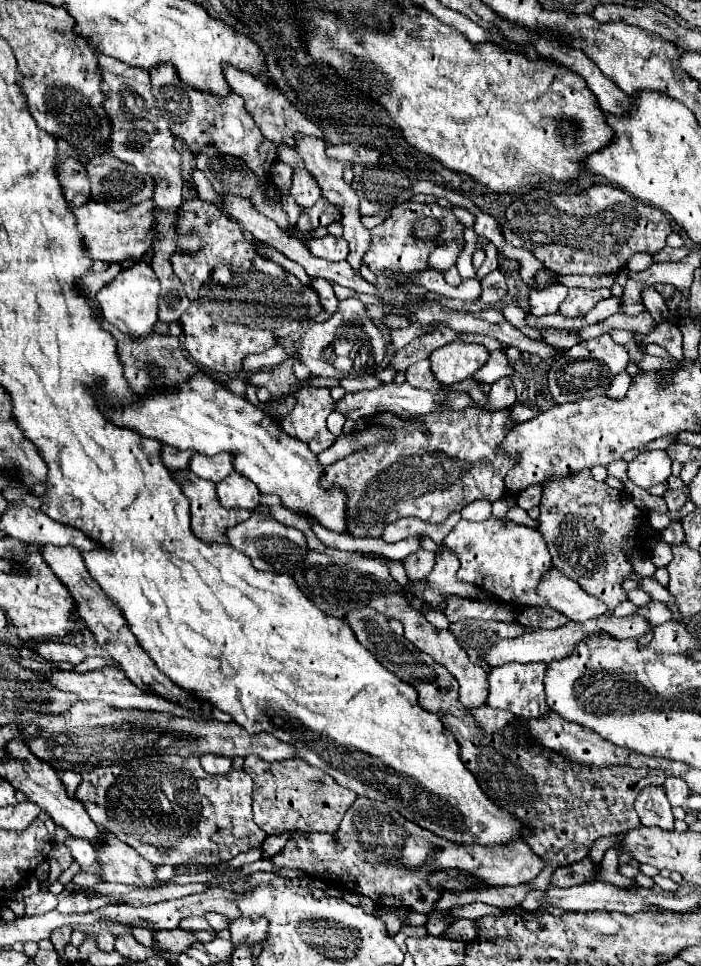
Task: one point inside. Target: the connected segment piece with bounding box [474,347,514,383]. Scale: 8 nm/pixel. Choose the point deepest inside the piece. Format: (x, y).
(496, 367)

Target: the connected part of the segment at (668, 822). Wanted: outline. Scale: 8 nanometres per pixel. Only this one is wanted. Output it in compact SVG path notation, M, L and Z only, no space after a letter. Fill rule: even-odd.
M648 785L636 797L634 809L646 827L660 827L660 829L674 829L674 815L672 807L666 799L666 791L662 785Z

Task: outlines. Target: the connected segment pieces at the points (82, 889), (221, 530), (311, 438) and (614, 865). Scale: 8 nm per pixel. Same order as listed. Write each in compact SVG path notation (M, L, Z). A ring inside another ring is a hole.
M78 873L72 879L72 889L66 889L60 885L60 893L64 895L74 895L74 897L98 897L108 903L124 903L132 907L142 907L142 905L152 905L168 899L180 899L190 893L202 893L206 889L204 883L190 883L190 885L178 885L178 883L166 883L162 887L130 887L130 885L120 885L120 883L94 883L88 885L82 881L82 873Z
M178 471L174 473L174 479L182 485L182 491L186 491L190 499L192 531L206 545L226 545L228 527L234 527L252 515L248 509L222 507L214 493L212 481L206 483L200 477L194 477L190 471Z
M306 387L298 393L298 405L294 405L294 411L286 417L282 429L290 437L304 441L310 451L318 455L336 441L336 435L326 427L326 419L332 409L334 401L326 387Z
M614 847L608 849L608 853L604 855L602 869L598 873L598 881L606 881L606 883L614 883L614 885L636 885L634 881L630 881L628 877L618 873L618 851Z

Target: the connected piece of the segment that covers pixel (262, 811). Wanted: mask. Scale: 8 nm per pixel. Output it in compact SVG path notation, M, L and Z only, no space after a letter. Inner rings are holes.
M248 757L244 761L244 771L254 779L254 823L268 835L278 835L290 829L308 833L334 833L346 809L356 801L356 793L350 793L350 789L342 789L326 773L306 765L306 761L298 761L298 757L276 763L266 763L260 757Z

